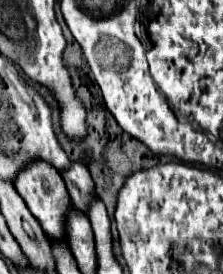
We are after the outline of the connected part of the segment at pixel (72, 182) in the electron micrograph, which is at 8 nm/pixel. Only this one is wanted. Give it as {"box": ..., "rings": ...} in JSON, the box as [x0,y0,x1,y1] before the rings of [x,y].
{"box":[60,162,94,212],"rings":[[[70,162],[70,166],[64,168],[64,172],[60,172],[60,176],[62,176],[76,208],[86,212],[88,198],[94,194],[94,182],[90,178],[88,168],[82,162]]]}

